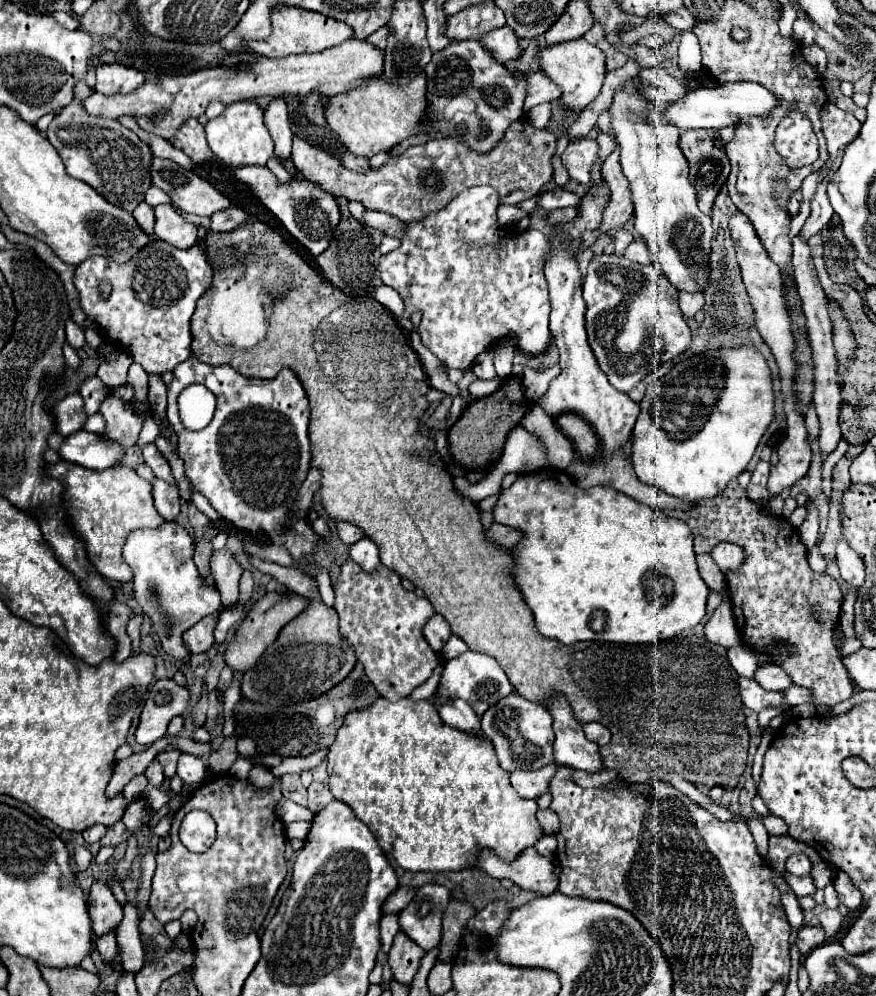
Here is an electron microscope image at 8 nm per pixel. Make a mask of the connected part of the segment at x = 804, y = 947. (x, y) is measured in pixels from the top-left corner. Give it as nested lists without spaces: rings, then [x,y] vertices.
[[[805,925],[797,935],[797,947],[799,947],[801,955],[807,955],[809,951],[813,951],[815,947],[819,947],[823,943],[825,943],[825,931],[819,925],[817,927]]]

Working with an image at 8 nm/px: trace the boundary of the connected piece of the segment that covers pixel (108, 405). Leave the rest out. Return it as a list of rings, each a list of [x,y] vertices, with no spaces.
[[[107,395],[99,407],[99,413],[105,419],[105,429],[99,433],[107,441],[115,441],[121,447],[133,447],[137,443],[137,435],[143,427],[143,415],[133,411],[131,401],[125,401],[117,395]]]

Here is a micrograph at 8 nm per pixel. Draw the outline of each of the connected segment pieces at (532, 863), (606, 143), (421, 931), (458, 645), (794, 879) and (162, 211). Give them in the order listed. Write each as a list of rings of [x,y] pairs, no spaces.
[[[535,849],[521,853],[513,865],[503,865],[503,861],[497,861],[489,851],[481,851],[477,865],[491,877],[511,879],[517,887],[537,895],[553,895],[559,889],[559,863],[553,857],[541,857]]]
[[[599,132],[596,140],[600,146],[600,151],[598,161],[595,163],[595,169],[593,169],[593,179],[595,179],[595,181],[603,181],[603,179],[601,179],[602,164],[614,150],[615,141],[610,135],[603,132]]]
[[[423,885],[413,901],[399,913],[401,931],[423,951],[431,951],[441,941],[441,919],[451,893],[441,885]]]
[[[453,635],[449,641],[447,641],[447,645],[445,645],[445,649],[441,651],[441,655],[443,655],[443,659],[455,659],[455,657],[459,657],[461,653],[465,653],[469,647],[465,645],[465,641],[461,641],[457,635]]]
[[[787,873],[787,885],[793,889],[795,895],[803,897],[803,895],[813,895],[817,889],[815,889],[815,883],[813,883],[813,877],[811,875],[791,875]]]
[[[157,205],[153,211],[157,239],[167,241],[177,249],[189,249],[197,243],[197,227],[185,221],[171,205]]]

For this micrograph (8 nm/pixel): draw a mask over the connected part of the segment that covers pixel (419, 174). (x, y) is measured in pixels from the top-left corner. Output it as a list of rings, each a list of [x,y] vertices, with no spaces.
[[[515,121],[505,131],[501,145],[497,149],[479,155],[465,149],[455,139],[431,139],[423,145],[409,147],[405,153],[391,157],[383,167],[371,169],[367,173],[353,173],[345,169],[337,157],[319,151],[317,147],[293,139],[293,165],[311,183],[319,185],[327,193],[359,201],[369,211],[381,211],[403,223],[419,221],[421,217],[443,209],[461,191],[475,185],[491,185],[499,191],[501,203],[517,205],[541,191],[553,175],[551,157],[557,149],[557,137],[551,129],[535,129],[529,121]]]

